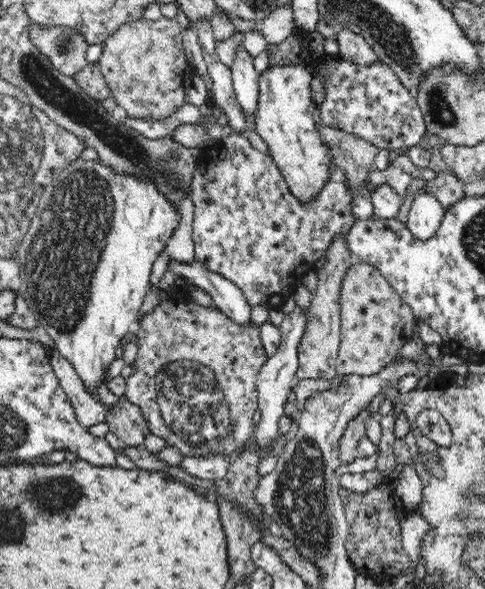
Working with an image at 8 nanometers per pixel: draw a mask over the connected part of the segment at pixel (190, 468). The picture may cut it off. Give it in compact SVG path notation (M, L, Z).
M211 454L207 456L187 456L181 460L180 467L189 475L208 479L210 481L220 481L228 472L231 459L227 459L221 454Z

